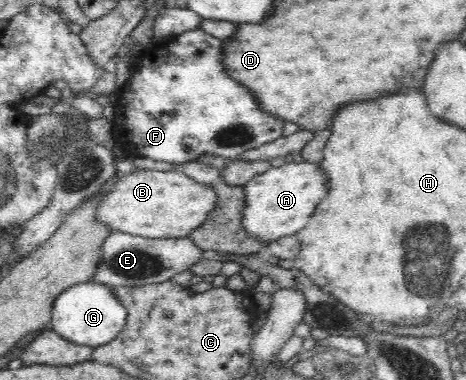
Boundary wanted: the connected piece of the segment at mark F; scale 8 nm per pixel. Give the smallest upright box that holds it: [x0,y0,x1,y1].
[113,28,283,165]

